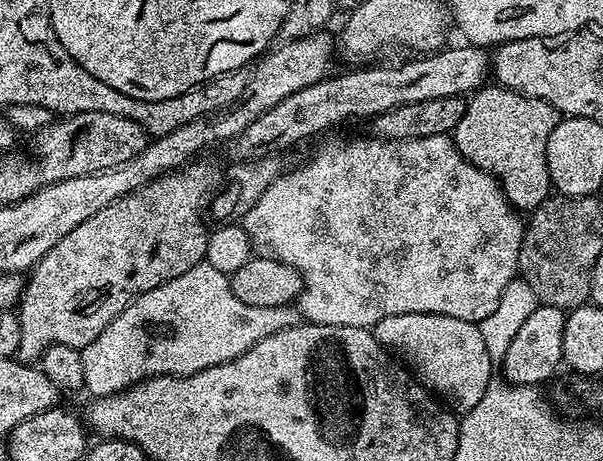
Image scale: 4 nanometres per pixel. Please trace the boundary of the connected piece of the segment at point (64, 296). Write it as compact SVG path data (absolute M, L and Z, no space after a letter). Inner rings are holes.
M206 158L195 159L185 168L179 168L177 172L169 172L167 176L162 176L159 180L153 180L140 186L140 190L129 192L124 198L116 198L116 202L108 202L108 206L104 206L104 210L92 214L92 218L86 219L85 222L80 222L80 226L76 226L76 230L64 234L64 238L60 238L60 242L56 242L56 246L52 246L52 250L48 250L48 254L44 254L44 258L38 261L29 273L29 276L31 275L30 280L28 276L22 289L22 299L16 305L18 321L20 322L20 346L18 347L17 359L23 362L41 361L42 352L48 350L48 346L53 344L72 346L79 350L86 348L88 342L96 342L100 330L104 330L104 326L108 326L108 322L112 322L112 318L116 318L116 314L123 312L140 294L144 294L172 278L180 278L180 274L184 274L184 270L192 270L192 266L205 261L208 228L202 225L202 216L207 211L211 198L219 189L224 172L221 167L218 169L212 161L202 159Z

